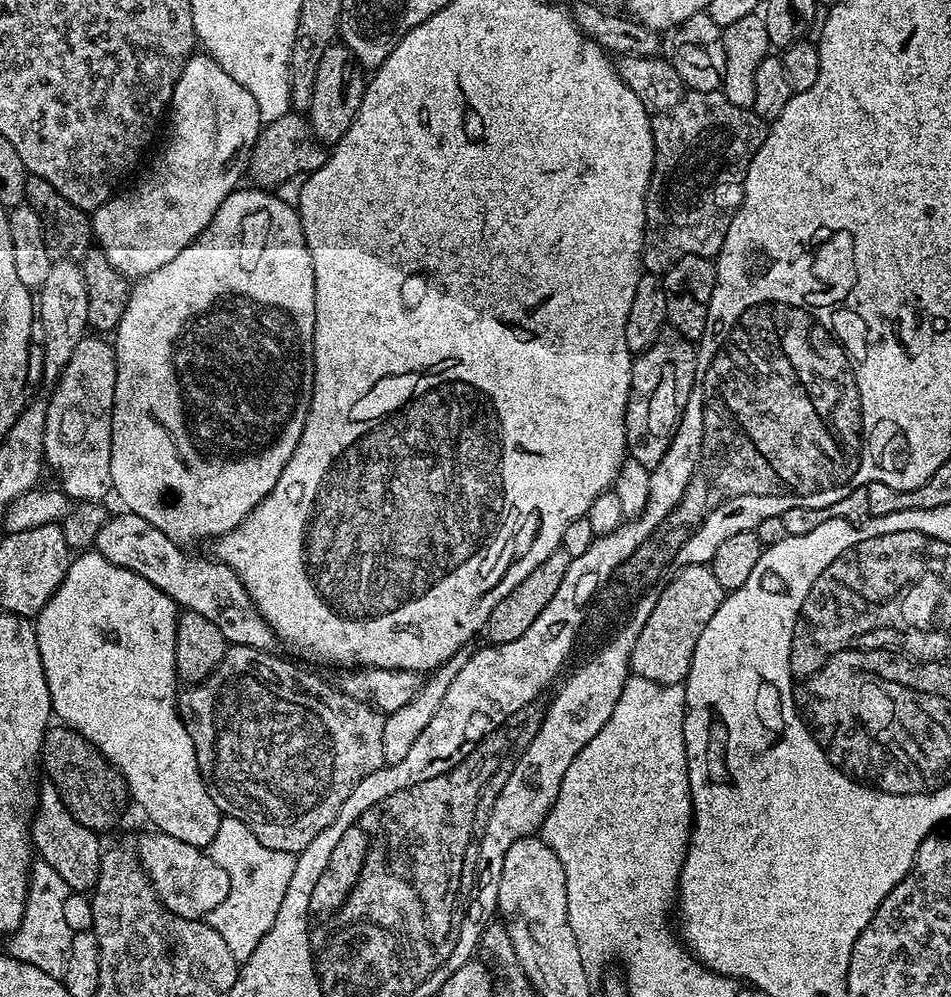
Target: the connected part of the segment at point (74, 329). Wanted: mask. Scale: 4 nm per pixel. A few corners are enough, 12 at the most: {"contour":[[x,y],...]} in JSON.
{"contour":[[53,263],[38,289],[44,380],[55,385],[88,326],[83,267]]}

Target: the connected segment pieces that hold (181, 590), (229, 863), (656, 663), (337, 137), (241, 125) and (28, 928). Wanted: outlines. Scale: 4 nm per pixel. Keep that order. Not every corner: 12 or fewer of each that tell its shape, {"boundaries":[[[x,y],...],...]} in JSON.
{"boundaries":[[[109,515],[94,548],[210,618],[229,645],[278,637],[234,569],[146,518]],[[233,816],[210,855],[230,890],[208,913],[236,961],[266,938],[296,856]],[[708,564],[660,589],[631,671],[687,680],[694,646],[722,606]],[[332,43],[306,113],[321,144],[335,146],[362,106],[365,73]],[[216,59],[184,64],[164,153],[91,213],[129,278],[235,192],[262,127]],[[33,863],[8,955],[63,977],[74,935],[70,890]]]}

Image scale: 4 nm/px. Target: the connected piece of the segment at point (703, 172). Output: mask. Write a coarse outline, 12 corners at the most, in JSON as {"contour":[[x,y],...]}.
{"contour":[[659,55],[616,73],[656,161],[642,268],[715,258],[765,121]]}

